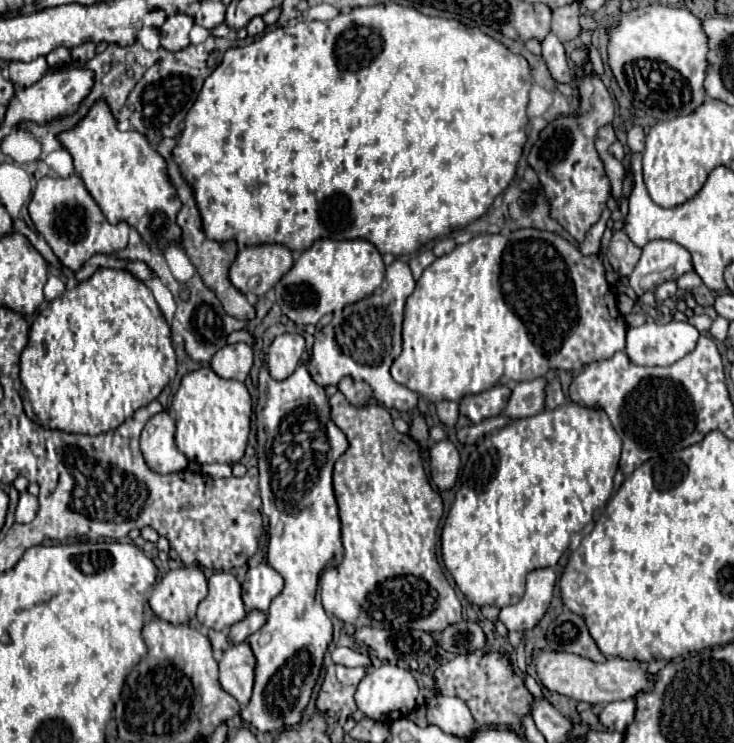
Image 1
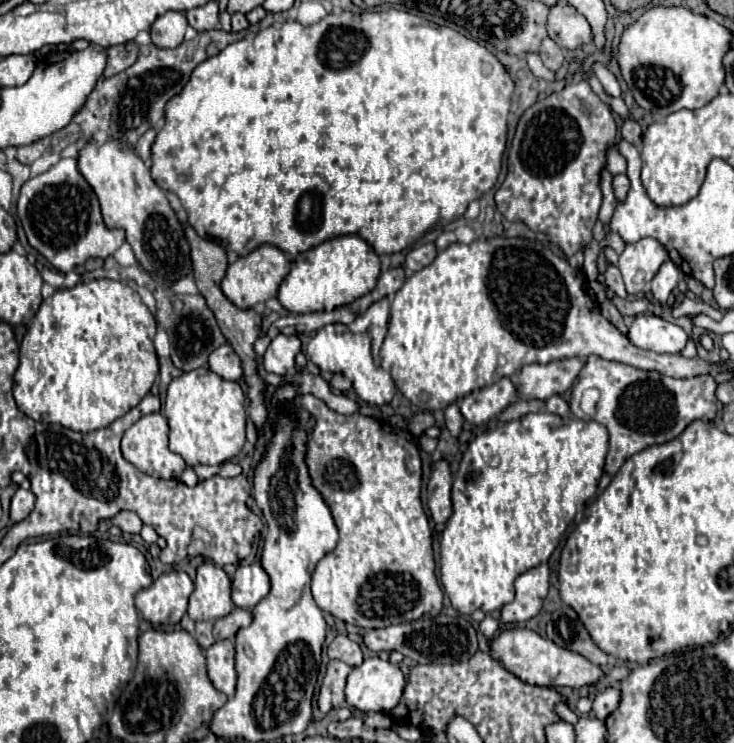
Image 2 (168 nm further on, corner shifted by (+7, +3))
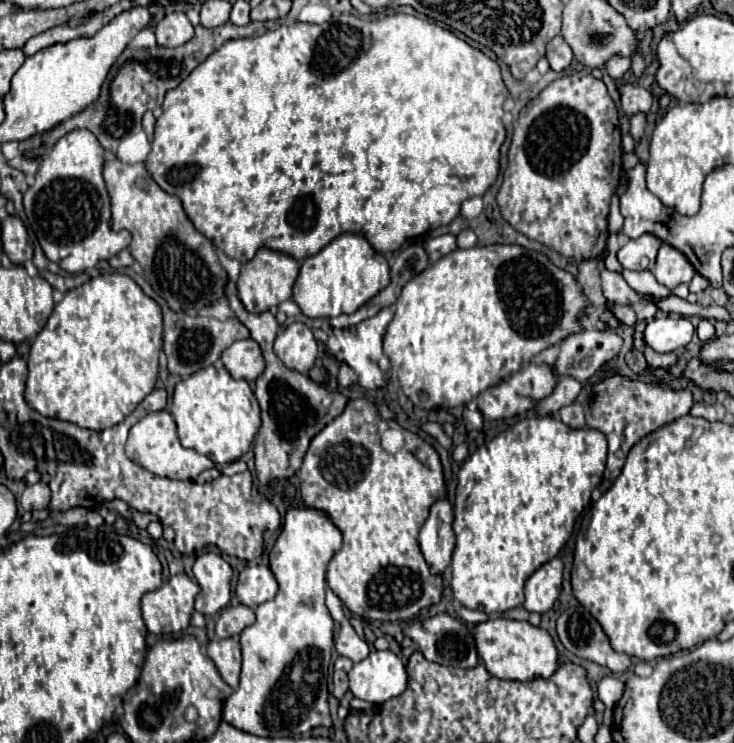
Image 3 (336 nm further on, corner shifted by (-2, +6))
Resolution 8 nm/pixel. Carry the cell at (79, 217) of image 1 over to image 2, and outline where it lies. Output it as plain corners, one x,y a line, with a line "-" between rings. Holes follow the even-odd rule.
60,159
56,167
22,185
18,197
18,219
28,243
62,273
82,265
86,257
112,255
126,239
124,229
108,229
104,225
98,199
86,179
78,173
76,159

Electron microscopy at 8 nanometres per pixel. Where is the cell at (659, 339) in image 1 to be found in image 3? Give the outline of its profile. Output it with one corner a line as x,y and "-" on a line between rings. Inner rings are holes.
679,316
679,318
655,318
647,324
643,338
647,346
655,352
667,353
679,348
685,348
695,334
693,324

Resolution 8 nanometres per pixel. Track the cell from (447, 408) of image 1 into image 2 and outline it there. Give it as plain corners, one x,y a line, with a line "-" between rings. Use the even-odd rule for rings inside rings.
452,403
452,405
446,407
446,411
444,411
444,421
446,421
448,431
450,431
454,437
458,437
458,433
462,431
464,417
462,417
462,413
460,413
460,409
458,409
456,403

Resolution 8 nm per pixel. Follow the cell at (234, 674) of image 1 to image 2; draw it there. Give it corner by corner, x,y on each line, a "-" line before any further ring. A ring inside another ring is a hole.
224,639
216,641
208,651
206,651
206,665
208,665
208,677
212,685
232,697
236,693
236,647
234,641

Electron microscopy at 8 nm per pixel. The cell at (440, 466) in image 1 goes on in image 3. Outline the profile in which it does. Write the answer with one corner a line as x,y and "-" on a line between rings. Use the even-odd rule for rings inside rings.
443,498
431,508
431,514
419,532
419,546
431,574
443,574
451,562
455,548
455,534
451,524
453,510
449,500

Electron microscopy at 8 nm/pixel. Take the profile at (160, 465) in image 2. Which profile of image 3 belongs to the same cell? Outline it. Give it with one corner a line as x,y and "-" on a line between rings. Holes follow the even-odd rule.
159,410
159,412
151,412
151,414
143,416
131,428
125,452
127,452
129,460
133,460
135,464
143,466
145,470
153,472
155,476
171,478
171,480
195,480
203,470
215,466
207,456
197,454
195,450
185,450
181,446
175,420
173,420
173,416
167,410

